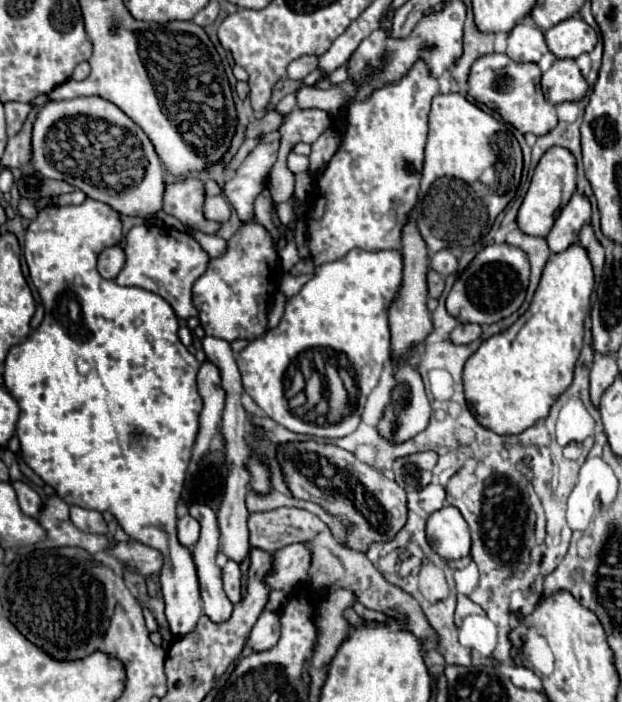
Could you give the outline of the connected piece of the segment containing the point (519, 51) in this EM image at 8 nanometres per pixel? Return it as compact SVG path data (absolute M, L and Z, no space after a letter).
M518 23L508 35L506 55L514 61L538 61L548 51L544 33L528 23Z

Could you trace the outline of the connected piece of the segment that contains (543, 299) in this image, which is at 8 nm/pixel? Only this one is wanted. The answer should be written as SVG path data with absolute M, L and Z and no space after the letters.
M572 243L566 251L552 253L544 271L540 285L532 297L526 311L526 321L516 323L504 333L498 333L478 347L478 351L464 365L464 393L468 405L474 409L476 419L498 435L516 435L536 421L546 419L552 403L562 391L572 383L572 373L576 359L582 349L584 337L584 317L590 313L590 295L594 289L594 275L588 251L580 243Z

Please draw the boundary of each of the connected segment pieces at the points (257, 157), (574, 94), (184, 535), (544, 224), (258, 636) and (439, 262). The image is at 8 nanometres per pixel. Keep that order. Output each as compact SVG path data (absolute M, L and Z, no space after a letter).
M278 141L268 145L264 143L256 145L248 153L244 163L236 169L236 173L224 183L224 195L238 211L244 223L252 221L254 217L254 199L266 185L268 173L276 163L276 151L278 151Z
M556 59L542 75L542 93L550 103L578 101L588 91L588 83L574 59Z
M182 515L178 519L178 541L184 547L192 547L196 545L198 537L200 537L200 523L192 515Z
M550 147L546 155L542 155L534 177L530 181L530 189L518 209L518 227L526 235L536 235L536 237L546 237L550 227L554 225L554 219L558 217L558 211L570 201L572 193L576 191L576 161L570 151L564 147Z
M264 611L256 625L252 627L252 633L248 637L248 645L254 651L266 651L274 647L280 639L280 611Z
M442 249L442 251L438 251L438 253L432 255L432 263L430 263L430 267L432 267L436 273L448 277L448 275L452 275L452 273L456 271L456 267L458 267L458 259L456 259L448 249Z

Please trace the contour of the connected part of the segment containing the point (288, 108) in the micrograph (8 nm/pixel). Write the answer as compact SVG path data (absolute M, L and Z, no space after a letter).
M291 93L285 96L280 102L277 104L275 110L280 114L286 115L290 113L296 106L296 94Z

